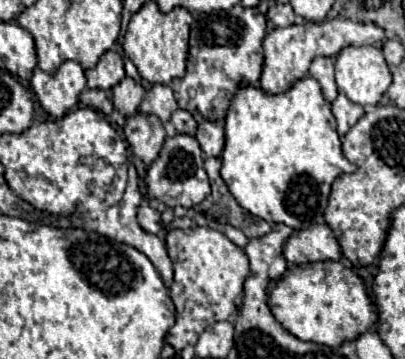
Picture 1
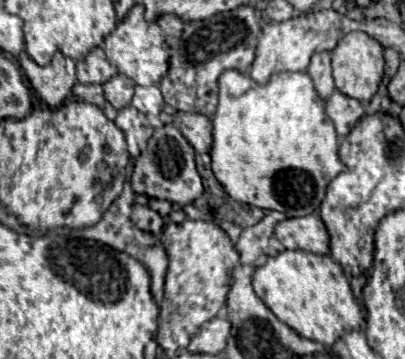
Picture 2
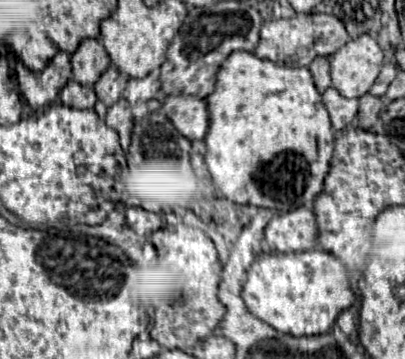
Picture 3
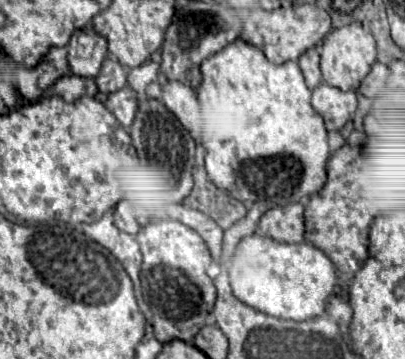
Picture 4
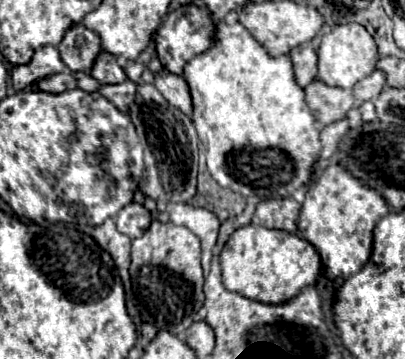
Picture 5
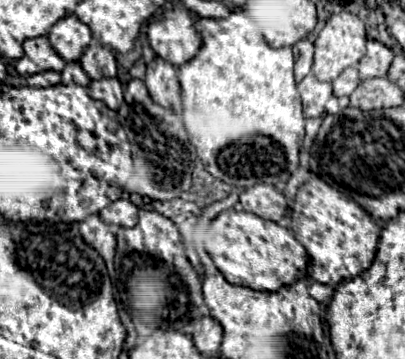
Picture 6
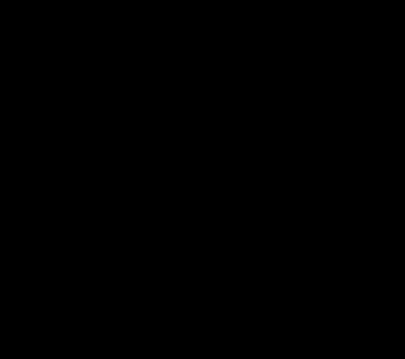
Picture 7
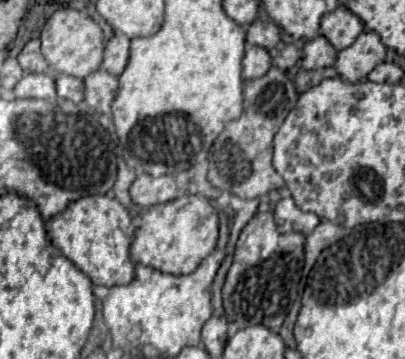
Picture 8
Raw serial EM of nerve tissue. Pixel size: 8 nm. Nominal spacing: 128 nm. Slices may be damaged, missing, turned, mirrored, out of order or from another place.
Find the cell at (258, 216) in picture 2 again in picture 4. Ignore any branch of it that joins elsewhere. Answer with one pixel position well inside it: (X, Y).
(226, 210)

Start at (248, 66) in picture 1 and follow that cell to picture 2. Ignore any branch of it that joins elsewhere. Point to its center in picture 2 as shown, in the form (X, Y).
(226, 41)

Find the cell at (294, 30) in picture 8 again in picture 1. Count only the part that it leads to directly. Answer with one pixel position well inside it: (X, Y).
(158, 43)

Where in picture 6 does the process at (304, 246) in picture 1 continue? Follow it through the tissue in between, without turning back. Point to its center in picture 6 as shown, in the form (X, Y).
(264, 202)

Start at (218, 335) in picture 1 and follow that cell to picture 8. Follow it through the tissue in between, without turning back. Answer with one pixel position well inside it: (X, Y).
(214, 333)

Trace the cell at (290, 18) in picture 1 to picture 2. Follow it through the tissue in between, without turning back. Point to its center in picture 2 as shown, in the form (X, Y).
(278, 10)

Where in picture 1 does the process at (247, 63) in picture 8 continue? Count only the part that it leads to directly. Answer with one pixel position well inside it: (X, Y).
(211, 135)

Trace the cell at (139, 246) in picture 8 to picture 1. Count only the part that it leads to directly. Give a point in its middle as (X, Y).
(327, 303)

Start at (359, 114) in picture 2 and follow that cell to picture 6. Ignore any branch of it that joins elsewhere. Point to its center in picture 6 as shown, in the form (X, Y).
(315, 96)

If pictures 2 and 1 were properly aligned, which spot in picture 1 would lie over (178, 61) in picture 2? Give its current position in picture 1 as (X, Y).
(182, 50)

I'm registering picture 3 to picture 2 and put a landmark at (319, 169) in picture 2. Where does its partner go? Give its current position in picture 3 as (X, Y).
(318, 162)

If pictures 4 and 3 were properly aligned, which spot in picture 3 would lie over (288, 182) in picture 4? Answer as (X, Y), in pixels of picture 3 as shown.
(287, 176)

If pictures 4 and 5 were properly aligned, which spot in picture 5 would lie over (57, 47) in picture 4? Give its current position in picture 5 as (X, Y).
(55, 49)

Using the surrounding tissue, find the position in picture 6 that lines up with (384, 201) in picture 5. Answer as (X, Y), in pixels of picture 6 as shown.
(384, 208)

